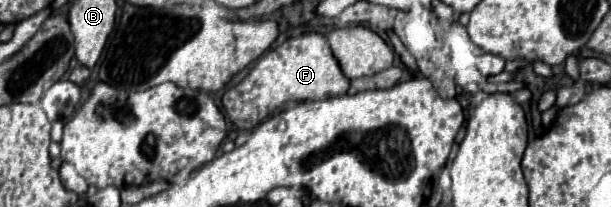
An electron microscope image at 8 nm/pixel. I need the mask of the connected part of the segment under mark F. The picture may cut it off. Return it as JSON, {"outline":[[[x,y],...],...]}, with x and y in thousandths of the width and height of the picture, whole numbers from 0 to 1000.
{"outline":[[[504,155],[504,164],[491,164],[491,174],[484,174],[484,184],[471,184],[462,222],[452,222],[452,232],[445,232],[439,261],[432,261],[412,329],[409,329],[409,348],[403,357],[403,377],[393,396],[393,406],[386,406],[383,425],[376,425],[376,435],[370,435],[367,444],[367,464],[363,464],[363,512],[367,512],[367,531],[373,541],[373,560],[376,560],[376,580],[393,618],[393,628],[412,628],[412,609],[421,609],[426,589],[435,589],[435,570],[445,570],[445,560],[452,560],[452,551],[458,551],[453,541],[447,556],[445,541],[452,531],[452,522],[458,522],[465,493],[493,493],[488,502],[494,502],[494,483],[520,483],[520,473],[540,473],[540,464],[556,464],[556,454],[563,454],[570,435],[570,386],[563,377],[563,357],[560,357],[560,338],[556,338],[556,319],[553,319],[553,300],[550,300],[550,280],[540,261],[540,232],[537,232],[537,203],[534,203],[534,184],[527,174],[527,164],[517,164],[517,155]]]}

